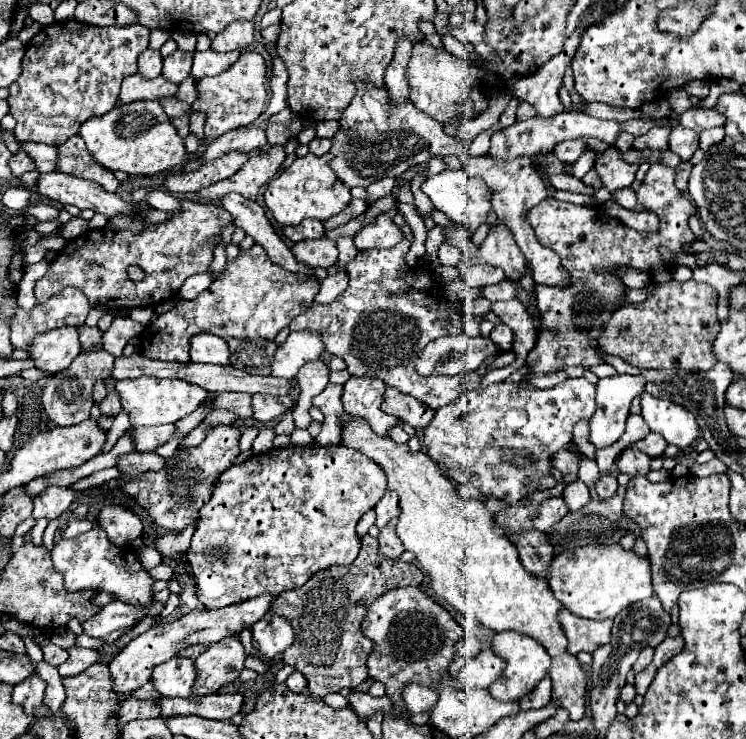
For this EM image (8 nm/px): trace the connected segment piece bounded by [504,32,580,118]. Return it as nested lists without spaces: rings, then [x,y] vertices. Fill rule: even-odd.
[[[574,32],[564,42],[564,50],[558,56],[550,58],[544,66],[540,66],[540,70],[536,70],[532,76],[504,80],[504,84],[512,90],[512,94],[530,102],[536,108],[538,118],[552,118],[560,114],[564,106],[558,98],[558,90],[562,86],[564,70],[574,58],[578,44],[580,44],[580,36],[578,32]]]

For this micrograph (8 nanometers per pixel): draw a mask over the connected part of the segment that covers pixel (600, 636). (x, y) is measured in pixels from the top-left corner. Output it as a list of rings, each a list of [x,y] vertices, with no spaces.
[[[560,610],[558,622],[568,638],[568,652],[594,652],[596,648],[608,644],[612,620],[584,620],[580,616],[574,616],[570,610]]]

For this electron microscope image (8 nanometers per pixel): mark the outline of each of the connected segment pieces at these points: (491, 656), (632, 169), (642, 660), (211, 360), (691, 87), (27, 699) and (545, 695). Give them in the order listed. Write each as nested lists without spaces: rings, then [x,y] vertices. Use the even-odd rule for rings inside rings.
[[[492,648],[482,650],[456,676],[456,688],[488,688],[504,672],[504,660]]]
[[[616,146],[606,148],[596,158],[596,172],[604,182],[604,188],[614,192],[618,188],[628,188],[634,182],[634,174],[638,170],[636,164],[628,164],[622,158],[622,152]]]
[[[646,646],[642,652],[640,652],[640,656],[638,656],[638,660],[636,660],[636,664],[632,666],[632,672],[634,674],[638,674],[638,672],[642,672],[650,662],[652,662],[652,656],[654,656],[654,648],[650,648],[650,646]]]
[[[194,334],[190,342],[190,360],[208,364],[228,364],[228,344],[214,334]]]
[[[700,80],[688,82],[688,84],[684,86],[684,90],[686,90],[690,96],[696,96],[698,100],[702,100],[702,98],[708,96],[708,84],[706,84],[706,82],[700,82]]]
[[[38,676],[36,678],[28,678],[28,682],[18,682],[18,684],[14,684],[12,702],[22,706],[28,716],[48,718],[50,710],[42,702],[44,688],[46,688],[46,682],[40,680]]]
[[[546,676],[542,678],[542,682],[520,700],[520,708],[522,710],[532,710],[532,708],[542,708],[550,702],[552,698],[552,680]]]

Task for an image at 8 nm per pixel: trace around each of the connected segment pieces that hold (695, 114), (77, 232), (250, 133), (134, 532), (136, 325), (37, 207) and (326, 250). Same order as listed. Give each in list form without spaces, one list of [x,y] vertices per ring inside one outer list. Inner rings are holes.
[[[690,108],[682,114],[678,114],[678,122],[686,128],[692,128],[694,132],[702,132],[706,128],[714,128],[714,126],[724,126],[726,116],[720,114],[716,108],[710,110],[702,110],[702,108]]]
[[[74,217],[66,224],[62,224],[60,226],[60,230],[56,232],[56,234],[46,234],[46,236],[42,236],[40,240],[38,240],[38,244],[42,242],[42,240],[46,240],[46,238],[50,238],[50,236],[62,236],[62,238],[66,238],[66,240],[74,240],[74,238],[80,238],[86,230],[88,230],[89,221],[82,219],[81,217]]]
[[[250,128],[250,130],[230,130],[228,134],[222,134],[220,138],[212,140],[212,144],[200,154],[202,164],[216,160],[232,150],[240,150],[244,154],[254,152],[258,148],[266,148],[266,134],[260,128]]]
[[[106,504],[100,510],[100,526],[106,530],[108,538],[116,544],[116,546],[126,546],[126,542],[130,544],[134,538],[138,538],[142,534],[142,520],[128,508],[118,506],[118,504]]]
[[[118,316],[112,320],[112,326],[104,332],[104,350],[108,350],[112,356],[120,356],[124,346],[130,338],[138,336],[144,330],[140,322],[130,320],[128,316]]]
[[[30,204],[26,206],[26,212],[32,214],[36,220],[40,222],[50,222],[50,220],[56,220],[56,216],[60,214],[54,206],[48,206],[48,204]]]
[[[326,238],[304,240],[304,242],[294,244],[290,250],[298,262],[304,262],[308,266],[322,266],[322,268],[332,266],[338,256],[336,244]]]

